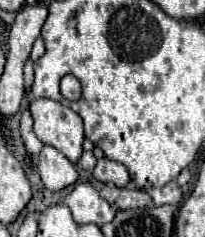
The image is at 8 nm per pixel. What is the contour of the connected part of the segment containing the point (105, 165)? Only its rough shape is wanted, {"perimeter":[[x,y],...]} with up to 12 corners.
{"perimeter":[[106,157],[98,159],[94,179],[126,187],[128,169]]}

